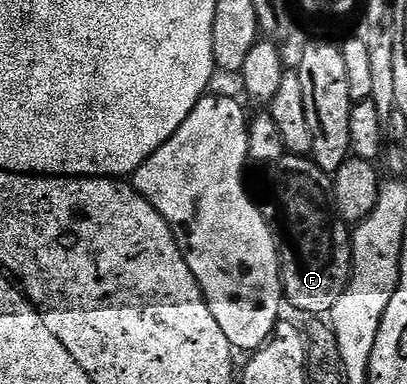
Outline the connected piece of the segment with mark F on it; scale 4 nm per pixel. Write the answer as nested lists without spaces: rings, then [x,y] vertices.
[[[289,153],[269,164],[263,171],[266,172],[258,183],[256,202],[262,208],[262,215],[270,226],[278,250],[278,270],[282,272],[282,294],[285,302],[289,306],[291,303],[296,310],[303,311],[306,317],[329,316],[350,280],[352,235],[347,224],[338,218],[333,198],[328,197],[327,172],[321,171],[314,164],[313,158]]]

